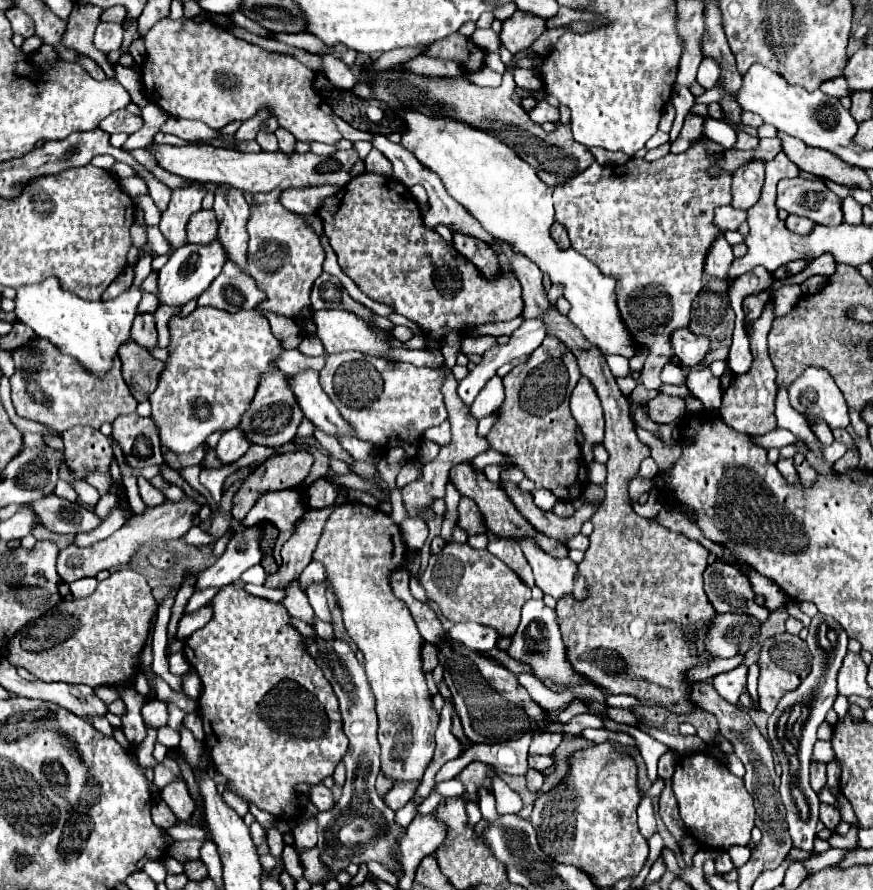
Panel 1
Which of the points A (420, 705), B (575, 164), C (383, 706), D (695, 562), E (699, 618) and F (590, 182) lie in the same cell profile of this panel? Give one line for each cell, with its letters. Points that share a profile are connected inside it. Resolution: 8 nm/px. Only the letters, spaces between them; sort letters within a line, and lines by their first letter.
A C
B
D E
F

